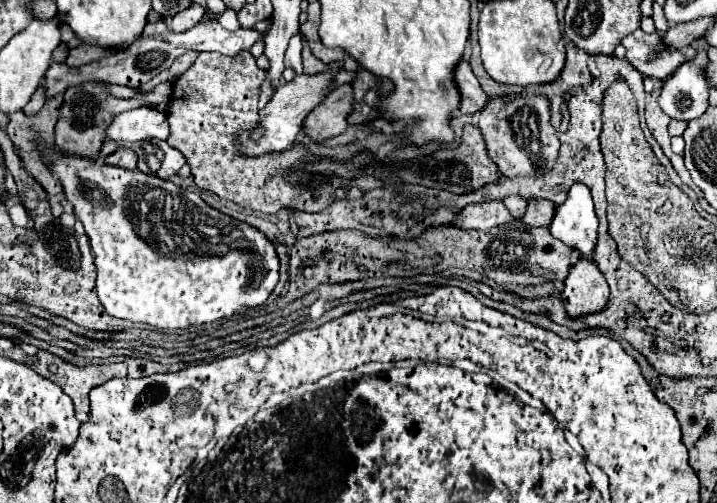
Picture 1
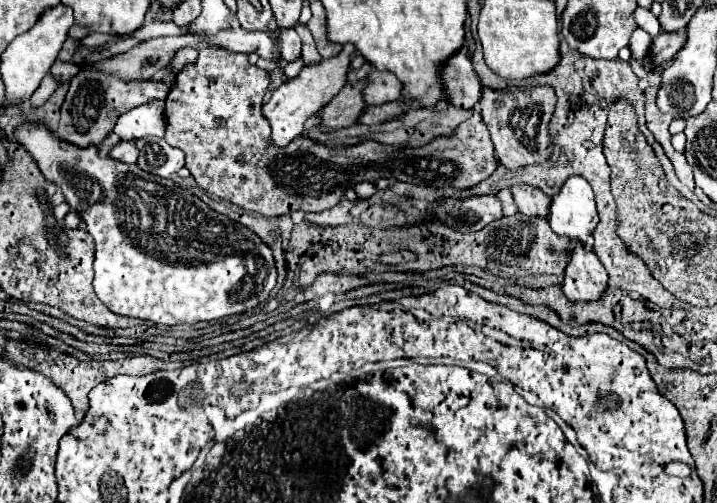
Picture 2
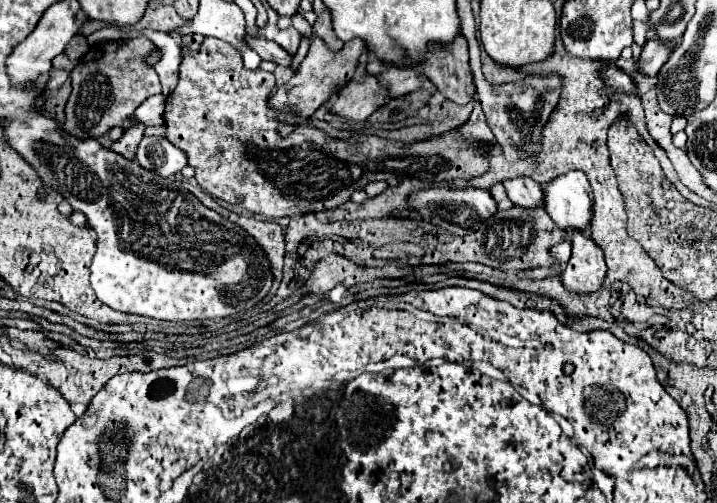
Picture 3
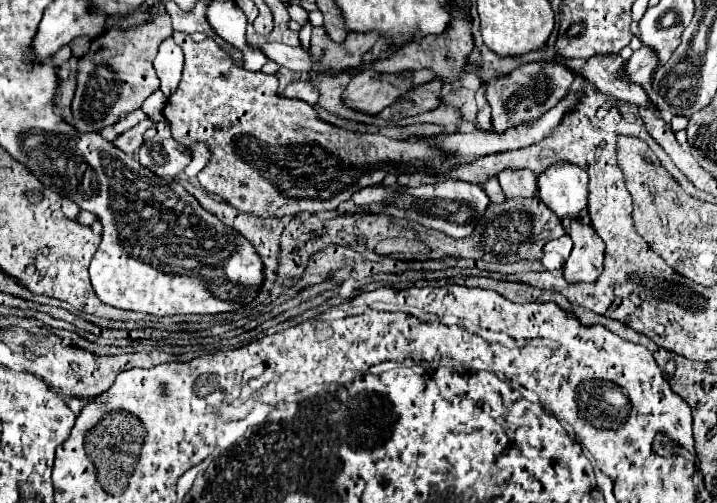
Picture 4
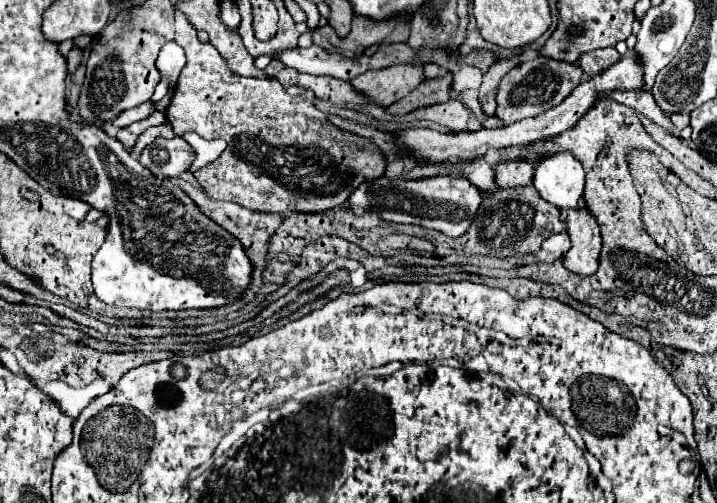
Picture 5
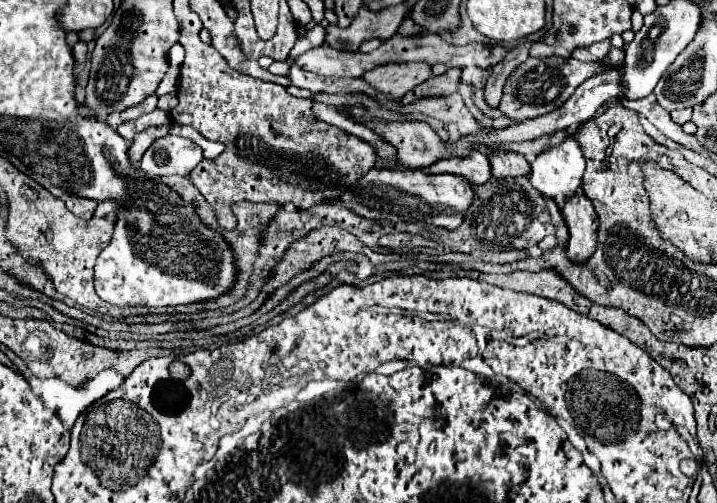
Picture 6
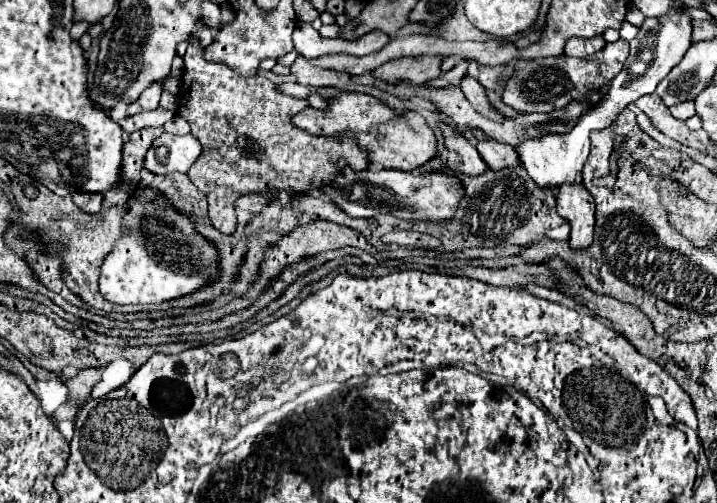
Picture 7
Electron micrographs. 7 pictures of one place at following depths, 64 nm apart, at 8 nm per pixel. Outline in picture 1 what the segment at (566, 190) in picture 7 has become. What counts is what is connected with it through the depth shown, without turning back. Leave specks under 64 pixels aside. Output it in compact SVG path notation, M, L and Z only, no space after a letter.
M580 258L566 278L562 300L568 316L580 318L604 310L608 304L608 294L608 284L594 260Z

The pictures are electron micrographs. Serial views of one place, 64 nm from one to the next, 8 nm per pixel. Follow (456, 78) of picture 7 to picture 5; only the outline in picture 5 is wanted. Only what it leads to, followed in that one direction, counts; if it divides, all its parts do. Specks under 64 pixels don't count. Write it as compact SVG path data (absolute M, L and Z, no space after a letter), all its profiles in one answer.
M444 74L434 80L424 80L418 88L414 88L408 96L394 102L390 108L386 108L388 114L408 114L412 110L418 110L422 106L434 106L442 104L450 98L450 82L452 74Z

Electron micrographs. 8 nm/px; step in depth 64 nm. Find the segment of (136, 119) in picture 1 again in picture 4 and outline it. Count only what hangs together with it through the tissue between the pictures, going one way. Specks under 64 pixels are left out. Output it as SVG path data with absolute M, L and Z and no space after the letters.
M156 90L152 96L148 96L148 98L144 100L144 104L142 104L140 110L146 114L146 118L150 118L150 120L154 120L154 122L160 122L160 120L164 120L164 116L162 116L164 102L166 102L166 98L164 98L162 90Z

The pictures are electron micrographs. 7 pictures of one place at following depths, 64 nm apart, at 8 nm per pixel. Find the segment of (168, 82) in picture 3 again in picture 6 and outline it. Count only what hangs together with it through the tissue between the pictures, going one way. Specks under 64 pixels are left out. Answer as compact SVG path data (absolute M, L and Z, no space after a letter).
M174 44L168 52L166 52L166 60L172 68L180 68L182 60L184 60L185 51L184 48L180 48L180 44Z

